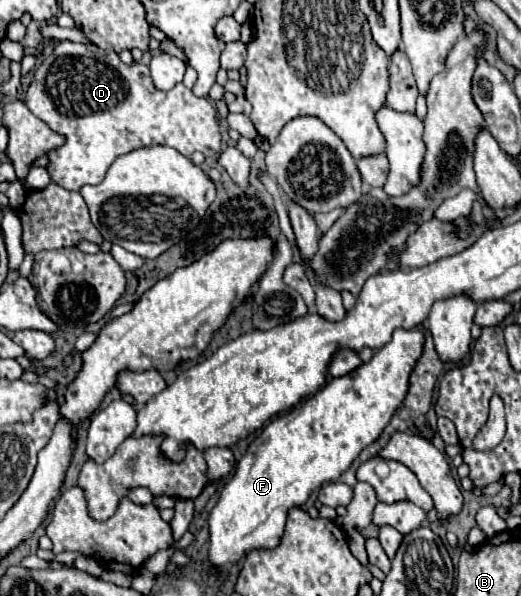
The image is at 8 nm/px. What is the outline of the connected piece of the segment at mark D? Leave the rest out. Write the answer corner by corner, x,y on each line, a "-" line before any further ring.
61,41
53,49
53,53
47,55
35,69
35,77
27,89
25,103
35,117
47,123
55,133
65,137
65,143
61,147
47,151
47,171
53,183
69,191
79,191
83,185
101,183
111,163
119,155
133,151
135,147
169,145
187,159
191,159
195,151
201,151
205,157
213,157
221,149
217,111
207,99
195,97
183,83
177,83
169,91
159,91
151,81
147,65
125,65
115,51
105,51
97,45

